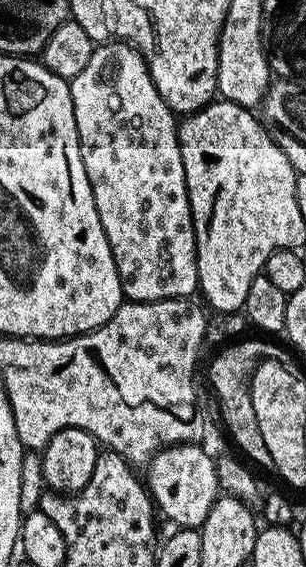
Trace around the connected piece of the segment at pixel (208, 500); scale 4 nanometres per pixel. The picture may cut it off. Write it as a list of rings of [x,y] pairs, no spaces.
[[[198,443],[171,444],[156,454],[147,471],[146,485],[159,512],[179,528],[198,529],[220,496],[215,458]]]

